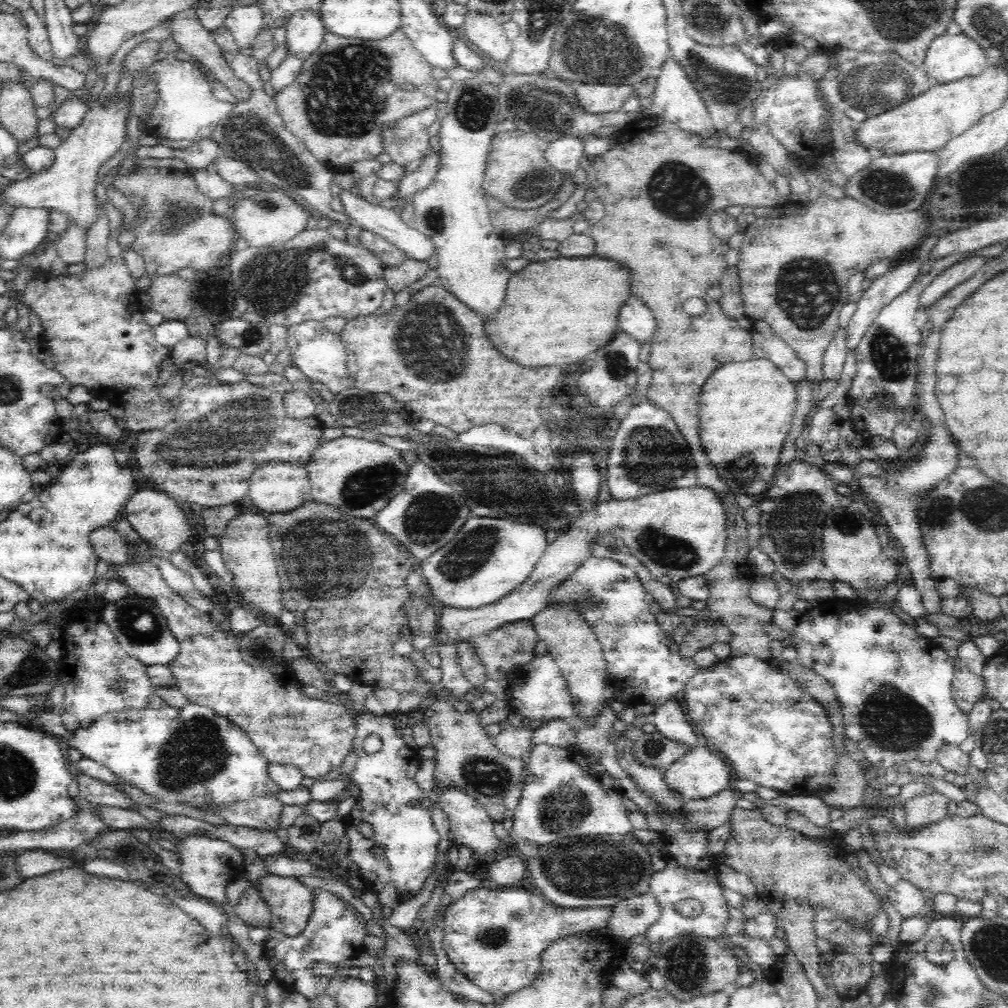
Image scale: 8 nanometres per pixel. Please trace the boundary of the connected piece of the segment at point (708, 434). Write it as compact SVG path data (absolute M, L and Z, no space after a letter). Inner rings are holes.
M752 357L716 368L699 396L699 435L718 474L735 493L762 494L775 478L782 440L794 416L794 383L772 361Z

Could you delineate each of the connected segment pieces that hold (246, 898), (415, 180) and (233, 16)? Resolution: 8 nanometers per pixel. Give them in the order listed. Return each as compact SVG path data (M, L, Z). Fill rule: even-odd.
M254 886L248 888L233 907L238 917L252 928L268 927L272 922L269 906L264 903Z
M440 150L432 151L428 156L421 159L418 170L402 177L401 183L397 185L401 196L411 198L414 192L430 186L442 168L442 153Z
M258 5L236 7L228 14L224 21L237 42L242 48L252 48L256 43L256 36L264 28L264 11Z

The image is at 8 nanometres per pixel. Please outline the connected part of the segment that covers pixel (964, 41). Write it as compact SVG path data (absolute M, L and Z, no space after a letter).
M944 33L934 39L922 66L924 75L938 84L956 82L966 76L978 76L987 67L986 49L962 33Z

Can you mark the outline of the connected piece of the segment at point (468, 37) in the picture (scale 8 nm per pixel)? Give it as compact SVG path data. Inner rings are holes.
M467 9L460 29L462 39L478 46L486 57L498 61L506 61L509 57L512 42L506 38L503 25L494 17Z

